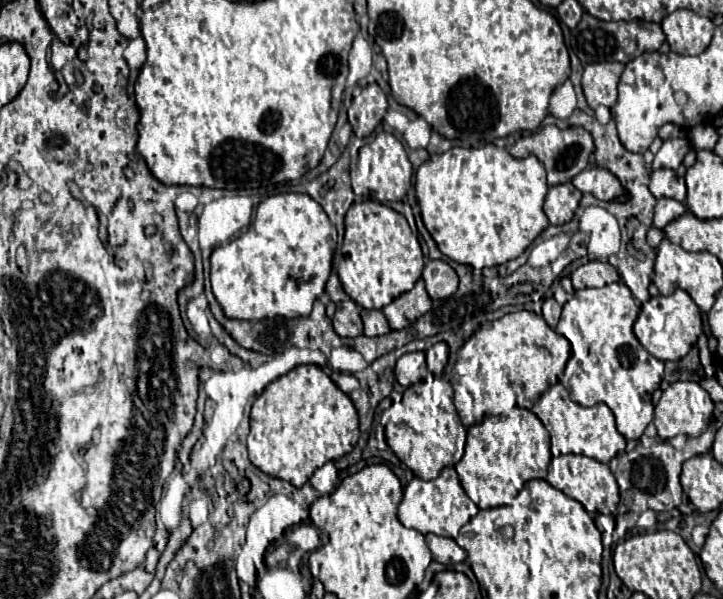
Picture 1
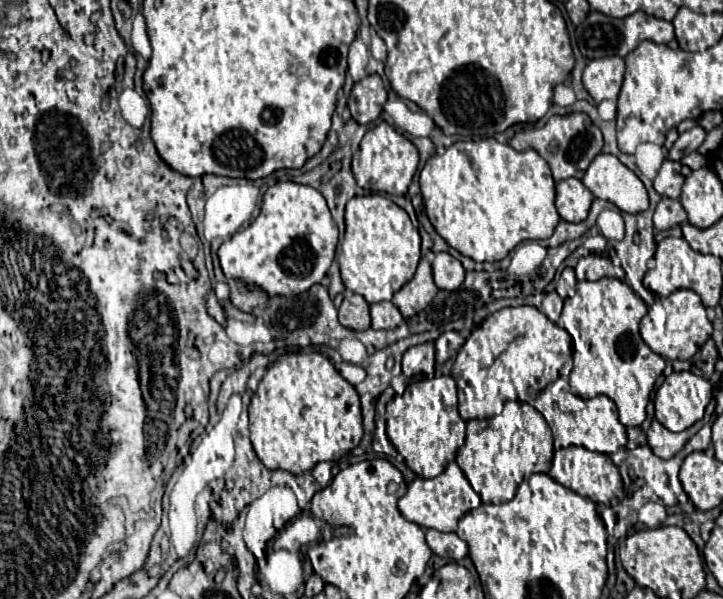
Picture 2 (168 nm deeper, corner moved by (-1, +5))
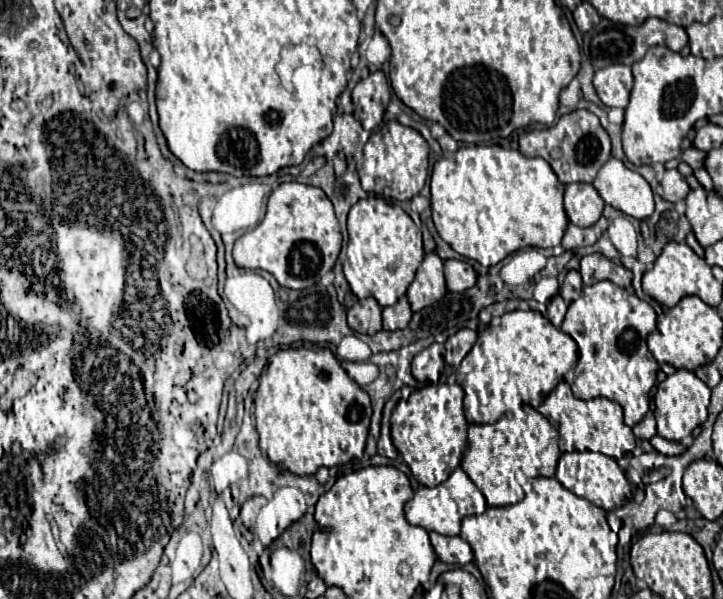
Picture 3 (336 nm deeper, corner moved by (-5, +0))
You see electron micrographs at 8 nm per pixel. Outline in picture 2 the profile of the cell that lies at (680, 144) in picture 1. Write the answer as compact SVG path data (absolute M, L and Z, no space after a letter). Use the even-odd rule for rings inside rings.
M700 125L698 127L692 127L686 133L680 133L680 137L672 145L672 149L668 149L668 159L670 161L680 161L684 155L696 151L702 145L704 137L706 137L706 131Z

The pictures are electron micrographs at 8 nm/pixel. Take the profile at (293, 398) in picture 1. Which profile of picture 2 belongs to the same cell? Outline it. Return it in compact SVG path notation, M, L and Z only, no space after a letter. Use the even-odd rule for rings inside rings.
M288 353L268 367L250 401L250 441L268 469L302 475L320 461L340 459L360 439L360 397L322 353Z

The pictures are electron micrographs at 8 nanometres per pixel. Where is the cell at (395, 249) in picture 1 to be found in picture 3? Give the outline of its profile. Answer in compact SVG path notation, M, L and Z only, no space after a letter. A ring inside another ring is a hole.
M378 196L362 198L348 212L347 257L348 260L342 266L344 276L350 284L350 290L358 298L368 298L368 296L376 298L382 308L394 306L398 302L398 298L406 294L408 286L414 280L418 266L422 264L424 259L422 232L416 228L412 218L400 206L388 204L384 198L378 198Z

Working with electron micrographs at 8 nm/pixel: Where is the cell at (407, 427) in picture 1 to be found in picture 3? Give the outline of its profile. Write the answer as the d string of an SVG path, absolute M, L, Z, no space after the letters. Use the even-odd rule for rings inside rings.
M432 384L414 390L408 400L398 402L393 410L392 442L422 486L438 486L460 466L469 426L462 410L462 398L464 390L458 384Z

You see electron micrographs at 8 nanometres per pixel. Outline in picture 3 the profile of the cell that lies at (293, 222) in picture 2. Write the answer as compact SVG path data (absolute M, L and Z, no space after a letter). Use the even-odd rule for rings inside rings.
M284 182L280 184L276 190L272 190L270 198L268 198L268 210L264 220L254 228L244 232L236 244L234 244L234 260L240 268L262 268L274 274L274 278L280 282L280 286L286 288L294 288L294 290L304 290L314 286L326 272L332 270L332 266L336 264L336 258L340 254L340 244L342 244L342 234L338 228L338 220L334 216L334 208L332 202L328 200L328 196L316 188L316 186L308 186L308 184L300 184L300 182Z

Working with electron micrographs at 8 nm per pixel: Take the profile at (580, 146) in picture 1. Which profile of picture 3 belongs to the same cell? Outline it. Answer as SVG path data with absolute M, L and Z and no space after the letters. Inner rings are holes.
M574 110L570 114L564 114L556 126L544 128L544 130L528 130L520 136L520 152L528 158L540 156L544 158L552 170L556 172L558 180L564 184L572 182L594 182L598 170L608 162L610 158L610 138L606 130L600 126L600 120L596 114L588 110ZM558 148L562 152L560 158L552 158L552 150ZM568 164L568 170L564 168Z

